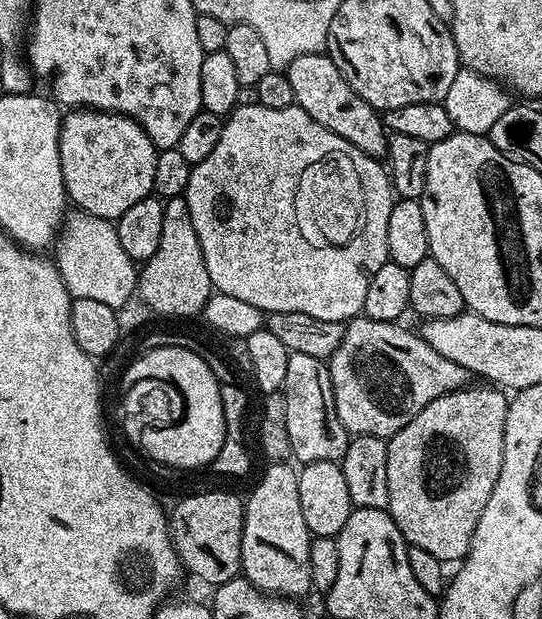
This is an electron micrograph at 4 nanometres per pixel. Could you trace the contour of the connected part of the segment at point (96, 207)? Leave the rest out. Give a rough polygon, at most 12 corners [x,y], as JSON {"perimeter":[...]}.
{"perimeter":[[69,110],[71,206],[120,219],[153,194],[157,150],[126,115]]}

